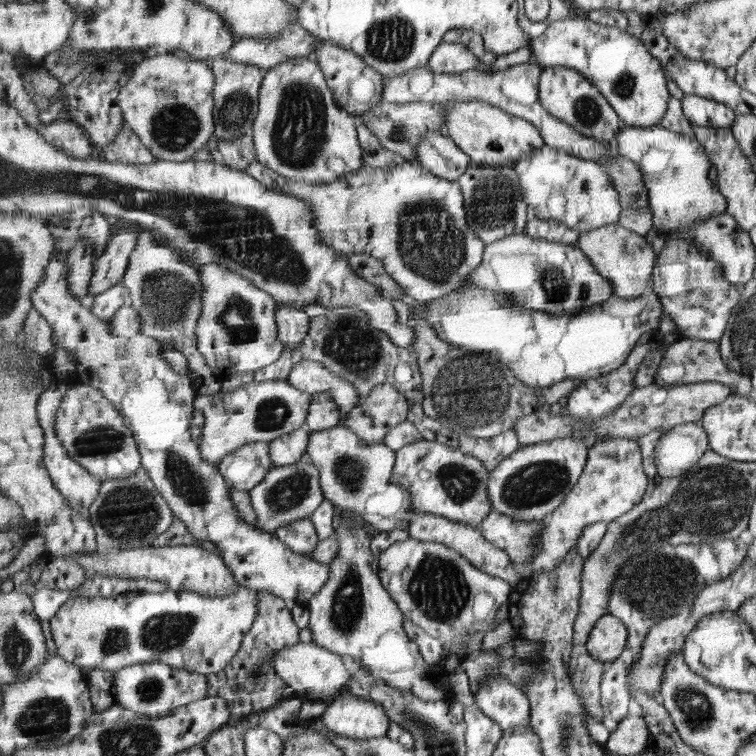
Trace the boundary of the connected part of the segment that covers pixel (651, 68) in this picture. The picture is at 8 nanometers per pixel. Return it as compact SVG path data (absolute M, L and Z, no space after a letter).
M581 18L553 21L543 36L531 42L543 67L566 66L580 71L612 103L624 126L641 128L661 125L671 98L668 75L650 47L635 34Z

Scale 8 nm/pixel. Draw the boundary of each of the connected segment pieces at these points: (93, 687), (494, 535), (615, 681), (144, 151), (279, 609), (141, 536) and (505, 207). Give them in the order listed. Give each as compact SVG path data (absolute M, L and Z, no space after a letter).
M90 669L86 671L86 678L89 683L91 700L97 713L118 704L114 673L101 669Z
M497 512L490 518L485 518L481 531L489 542L509 554L517 566L533 562L537 544L547 526L547 521L527 521L515 519L507 514Z
M627 647L625 652L612 663L605 663L605 675L601 683L601 704L605 711L604 723L611 733L629 714L632 695L629 690L629 666L634 662L633 652Z
M126 121L117 137L109 143L107 151L103 152L103 156L109 161L141 165L152 163L157 159Z
M267 591L258 592L258 602L259 611L257 611L257 618L255 623L253 623L251 631L245 635L243 644L240 646L240 652L237 653L237 656L233 657L233 661L227 665L225 670L217 674L208 675L208 696L225 698L229 708L231 708L232 714L236 714L239 717L274 707L276 704L279 704L279 702L292 695L287 682L285 682L285 680L277 674L277 670L275 670L273 655L275 655L275 651L279 649L301 642L301 630L299 626L297 626L297 623L295 623L290 603Z
M143 466L127 478L102 481L99 496L89 511L100 550L111 552L153 546L155 538L167 532L177 518L175 511L169 507L167 499L161 495L161 491Z
M469 166L458 180L464 191L464 205L469 226L491 244L515 233L523 233L532 216L523 196L519 174L513 166Z

